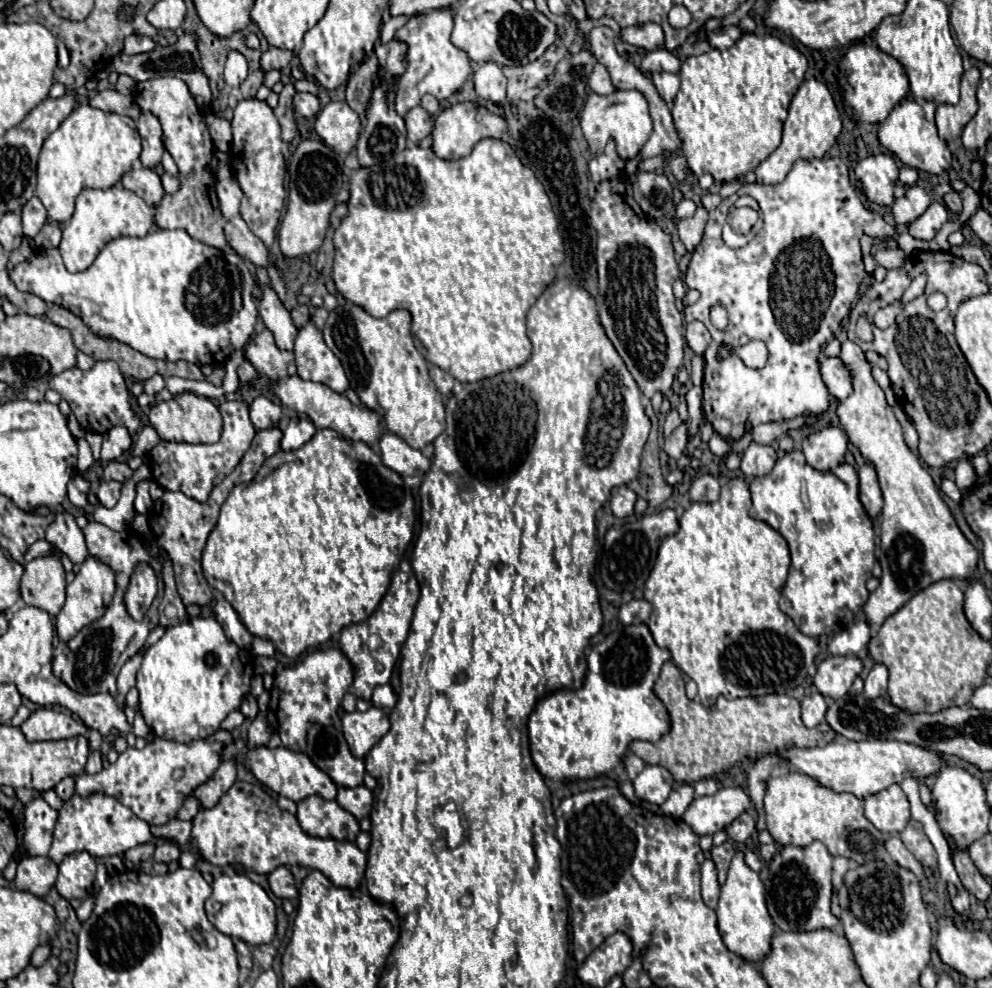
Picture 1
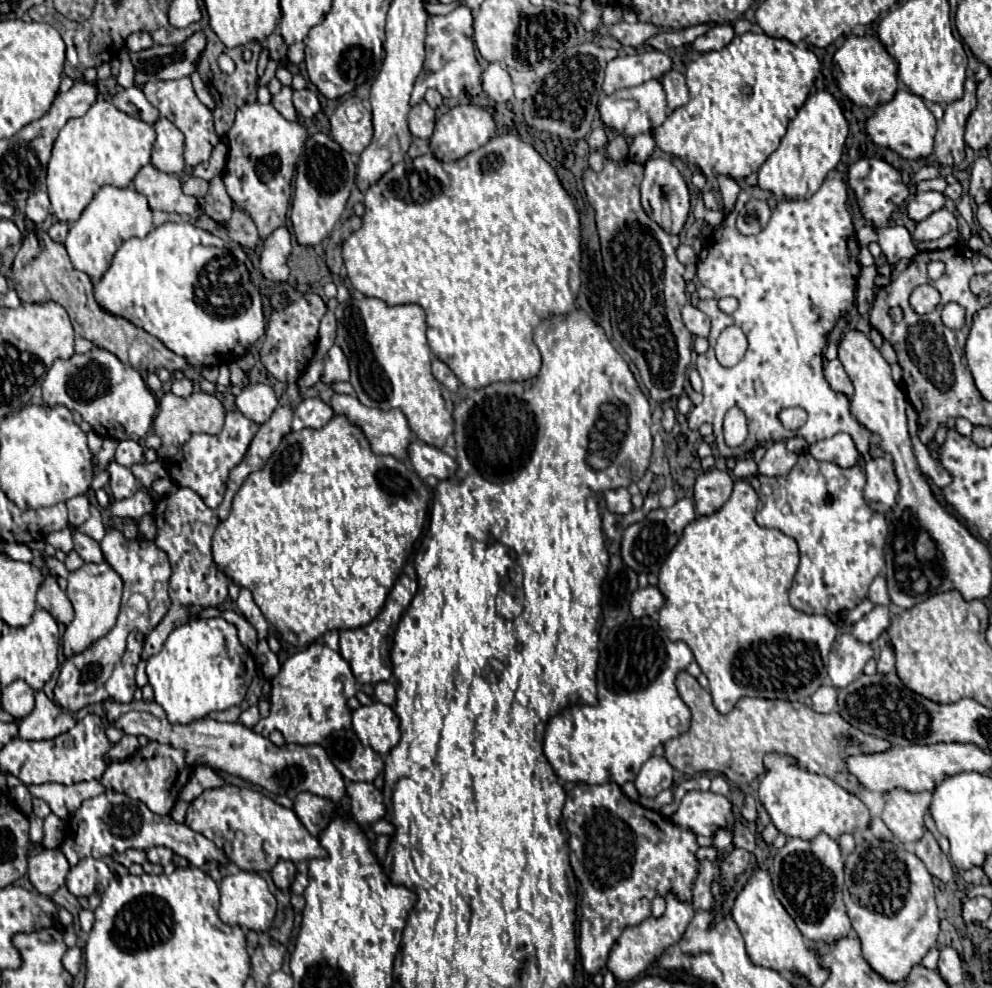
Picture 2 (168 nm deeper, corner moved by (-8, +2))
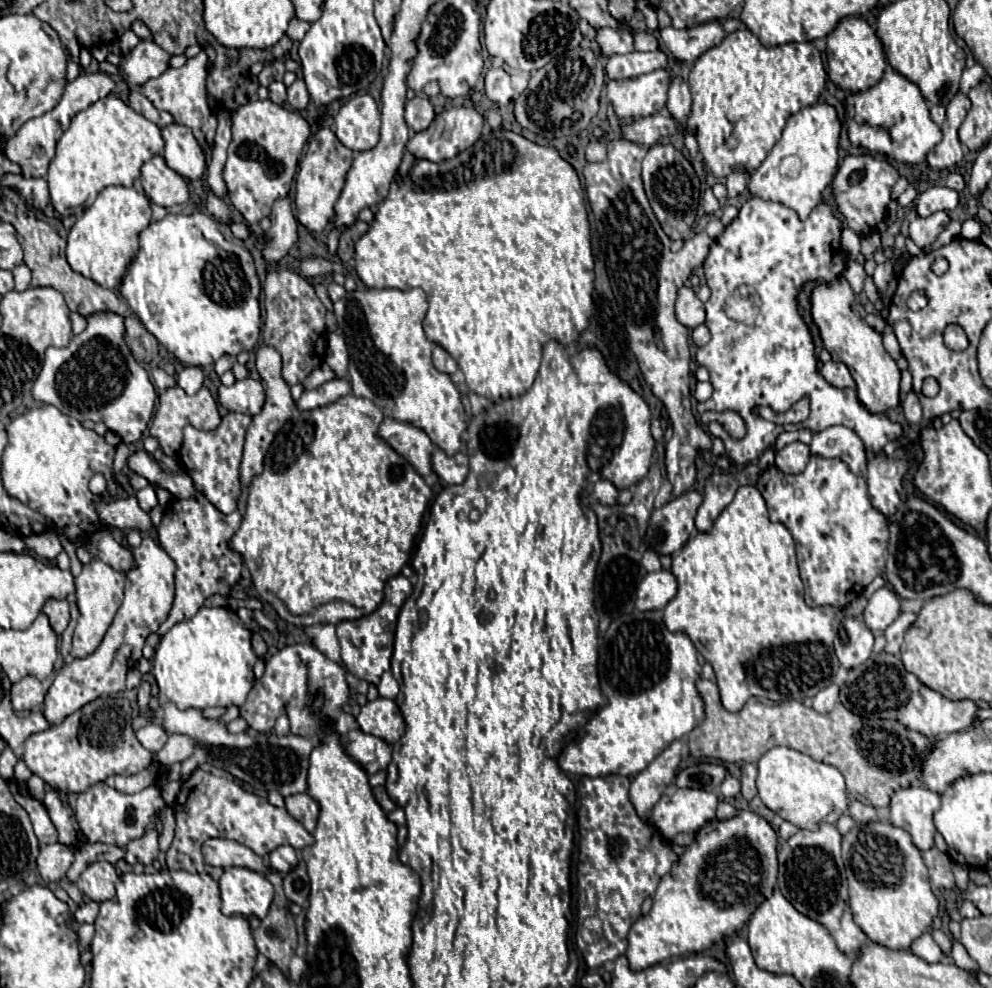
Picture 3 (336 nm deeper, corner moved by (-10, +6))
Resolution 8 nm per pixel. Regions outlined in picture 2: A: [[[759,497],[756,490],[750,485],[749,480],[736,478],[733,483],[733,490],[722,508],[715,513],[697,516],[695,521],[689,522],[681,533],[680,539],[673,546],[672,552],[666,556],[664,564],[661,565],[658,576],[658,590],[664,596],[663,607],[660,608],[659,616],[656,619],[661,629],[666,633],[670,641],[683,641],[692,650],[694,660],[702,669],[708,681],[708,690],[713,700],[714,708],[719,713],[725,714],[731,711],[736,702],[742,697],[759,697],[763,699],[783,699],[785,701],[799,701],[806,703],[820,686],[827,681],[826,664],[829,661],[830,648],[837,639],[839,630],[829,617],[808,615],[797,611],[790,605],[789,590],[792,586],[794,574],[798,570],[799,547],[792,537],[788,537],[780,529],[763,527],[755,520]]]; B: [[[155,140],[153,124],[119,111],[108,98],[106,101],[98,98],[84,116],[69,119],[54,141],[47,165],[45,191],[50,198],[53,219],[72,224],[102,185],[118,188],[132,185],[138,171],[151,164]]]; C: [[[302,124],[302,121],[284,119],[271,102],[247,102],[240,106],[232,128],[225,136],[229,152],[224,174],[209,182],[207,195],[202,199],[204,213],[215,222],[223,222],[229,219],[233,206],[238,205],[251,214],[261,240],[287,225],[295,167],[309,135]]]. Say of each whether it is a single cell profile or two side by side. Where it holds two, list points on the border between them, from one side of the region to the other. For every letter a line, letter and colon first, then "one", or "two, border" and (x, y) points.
A: one
B: one
C: two, border (221, 176), (225, 191), (236, 204)

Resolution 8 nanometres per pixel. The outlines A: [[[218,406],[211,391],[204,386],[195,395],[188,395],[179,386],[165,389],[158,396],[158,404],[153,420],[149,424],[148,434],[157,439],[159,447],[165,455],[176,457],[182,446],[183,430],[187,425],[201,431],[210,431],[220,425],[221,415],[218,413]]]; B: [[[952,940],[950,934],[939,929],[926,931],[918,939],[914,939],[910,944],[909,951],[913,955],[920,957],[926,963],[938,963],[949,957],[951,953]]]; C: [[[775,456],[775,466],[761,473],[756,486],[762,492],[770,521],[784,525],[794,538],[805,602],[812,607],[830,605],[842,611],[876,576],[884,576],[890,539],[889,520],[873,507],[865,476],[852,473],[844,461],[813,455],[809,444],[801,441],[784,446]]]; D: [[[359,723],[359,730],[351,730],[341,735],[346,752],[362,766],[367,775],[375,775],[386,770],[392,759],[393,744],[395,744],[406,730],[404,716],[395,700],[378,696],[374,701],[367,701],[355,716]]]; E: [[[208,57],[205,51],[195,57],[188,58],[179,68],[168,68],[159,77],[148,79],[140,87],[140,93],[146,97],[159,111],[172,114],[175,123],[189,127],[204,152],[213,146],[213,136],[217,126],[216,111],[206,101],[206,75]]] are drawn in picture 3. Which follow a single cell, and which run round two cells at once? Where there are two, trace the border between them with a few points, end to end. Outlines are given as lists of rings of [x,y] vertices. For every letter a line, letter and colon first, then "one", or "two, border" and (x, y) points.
A: one
B: two, border (931, 932), (931, 937), (945, 956)
C: two, border (812, 453), (809, 456), (807, 465), (800, 472), (786, 473), (777, 466), (774, 466)
D: two, border (360, 728), (363, 732), (380, 736), (392, 746)
E: one

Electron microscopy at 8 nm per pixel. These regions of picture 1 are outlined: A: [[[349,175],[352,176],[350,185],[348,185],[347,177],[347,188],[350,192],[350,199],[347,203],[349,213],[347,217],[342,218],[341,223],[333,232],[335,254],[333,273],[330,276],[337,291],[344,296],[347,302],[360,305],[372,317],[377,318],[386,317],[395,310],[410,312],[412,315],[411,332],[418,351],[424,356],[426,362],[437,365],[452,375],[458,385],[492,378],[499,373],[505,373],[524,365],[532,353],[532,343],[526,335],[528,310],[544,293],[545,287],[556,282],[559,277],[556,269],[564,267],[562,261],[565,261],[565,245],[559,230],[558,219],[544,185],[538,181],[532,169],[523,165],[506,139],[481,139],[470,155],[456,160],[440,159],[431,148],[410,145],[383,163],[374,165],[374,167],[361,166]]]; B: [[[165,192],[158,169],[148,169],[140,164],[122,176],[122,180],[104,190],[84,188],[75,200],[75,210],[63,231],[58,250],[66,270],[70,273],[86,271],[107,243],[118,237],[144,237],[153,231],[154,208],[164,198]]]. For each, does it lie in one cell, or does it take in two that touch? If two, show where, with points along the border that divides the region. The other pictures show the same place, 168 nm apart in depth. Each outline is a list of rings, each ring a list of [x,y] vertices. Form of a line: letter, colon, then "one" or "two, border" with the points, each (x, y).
A: one
B: two, border (120, 184), (135, 192), (153, 209)

